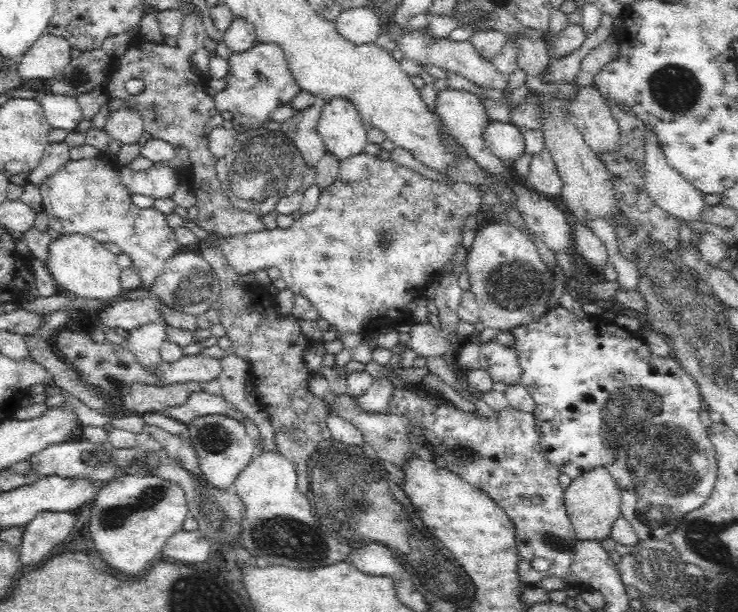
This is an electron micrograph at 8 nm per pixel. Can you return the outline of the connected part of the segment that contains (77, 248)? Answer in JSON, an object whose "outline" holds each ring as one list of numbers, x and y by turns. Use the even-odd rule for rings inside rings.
{"outline":[[73,235,52,240,46,262,61,291,68,290,80,298,98,302,111,302,123,292,122,280,120,280,122,269,117,255,108,252,101,242,93,238]]}

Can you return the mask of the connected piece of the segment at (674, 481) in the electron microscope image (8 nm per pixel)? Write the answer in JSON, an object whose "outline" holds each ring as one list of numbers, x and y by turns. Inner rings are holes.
{"outline":[[561,304,550,309,537,322,511,330,511,334,515,337,514,349,518,353,518,360,522,365,520,384,524,385,536,403,533,415,536,419,536,430,541,438,542,449,544,449,548,461,556,466,562,474,567,474,570,478,575,479,596,468,606,468,614,477,623,496,620,508,621,515,628,519,640,540,662,541,668,539,668,536,682,524,682,519,686,514,706,506,706,502,712,496,714,484,719,474,718,455,714,449,714,443,710,441,707,428,700,421,700,411,705,407,700,394,700,387,690,374,686,373,681,363,674,356,658,357,650,350,646,342,637,337,634,332,623,329,614,321,606,322,600,316,588,314,584,318,580,318,578,314,570,312]]}

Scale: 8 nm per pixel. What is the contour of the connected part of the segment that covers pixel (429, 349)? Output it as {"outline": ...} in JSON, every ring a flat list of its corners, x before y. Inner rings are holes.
{"outline":[[430,323,415,324,411,329,408,344,410,348,415,350,420,356,442,356,453,371,460,373,454,363,456,351,453,348,453,345,447,344,447,342,442,339,442,333,440,333,440,330,434,328]]}

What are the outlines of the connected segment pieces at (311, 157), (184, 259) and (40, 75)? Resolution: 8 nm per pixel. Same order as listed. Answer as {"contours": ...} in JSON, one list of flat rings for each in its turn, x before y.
{"contours":[[[325,102,312,104,309,108,296,110,279,129,296,145,308,168,312,168,312,165,327,153,322,137,317,131,324,104]],[[186,249,166,262,151,288,158,297,162,298,165,306,186,314,193,314,195,317,210,310,222,292,219,275,212,271,201,254,188,252]],[[42,33,18,59,17,73,22,80,52,80,71,62,69,42]]]}

